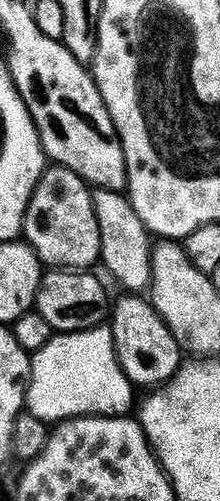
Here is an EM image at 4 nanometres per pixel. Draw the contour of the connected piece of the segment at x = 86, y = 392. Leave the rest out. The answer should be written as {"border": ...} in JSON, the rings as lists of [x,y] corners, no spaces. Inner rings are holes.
{"border":[[[102,323],[81,333],[57,333],[41,350],[32,354],[33,370],[29,372],[29,392],[25,395],[27,411],[46,423],[74,421],[77,417],[124,417],[133,405],[135,386],[121,370],[113,330]]]}

